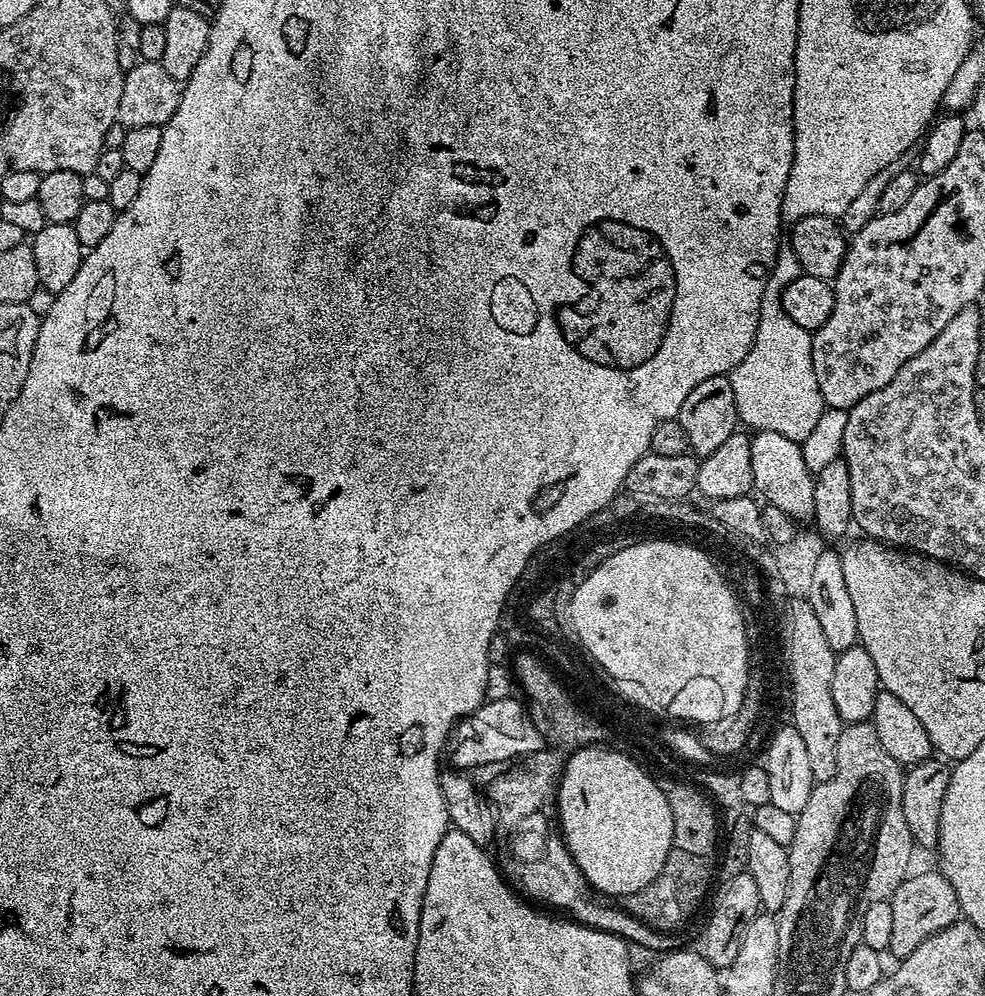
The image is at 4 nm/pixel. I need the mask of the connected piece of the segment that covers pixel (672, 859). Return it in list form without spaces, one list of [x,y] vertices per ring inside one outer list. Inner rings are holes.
[[[673,847],[666,854],[666,862],[662,862],[662,870],[642,890],[634,890],[634,894],[623,897],[623,911],[629,912],[638,922],[656,932],[684,934],[684,931],[705,915],[714,892],[714,864],[707,856],[690,854],[686,850]]]

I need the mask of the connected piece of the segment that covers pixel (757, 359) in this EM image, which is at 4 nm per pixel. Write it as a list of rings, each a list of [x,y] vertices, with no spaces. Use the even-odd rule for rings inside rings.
[[[781,247],[762,298],[756,341],[730,373],[739,423],[749,424],[744,426],[756,432],[774,430],[774,434],[786,434],[786,438],[797,442],[803,442],[818,426],[826,407],[822,390],[818,390],[818,378],[814,378],[812,332],[790,318],[782,299],[785,290],[800,275],[800,263],[792,247]]]

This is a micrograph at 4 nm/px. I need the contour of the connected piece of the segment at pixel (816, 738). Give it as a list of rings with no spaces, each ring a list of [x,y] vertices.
[[[807,598],[787,601],[786,640],[790,644],[792,675],[796,685],[796,721],[791,727],[798,730],[806,745],[810,774],[816,784],[824,784],[838,770],[838,738],[845,723],[834,706],[830,681],[834,678],[834,662],[837,652],[826,642],[822,625],[814,615],[814,606]]]

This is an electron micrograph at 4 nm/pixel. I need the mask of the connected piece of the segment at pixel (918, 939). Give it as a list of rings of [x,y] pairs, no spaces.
[[[939,870],[905,876],[898,890],[894,890],[891,902],[894,919],[888,952],[896,955],[897,961],[906,959],[931,935],[950,927],[962,916],[958,894],[954,894],[954,886],[950,886],[944,873]]]

